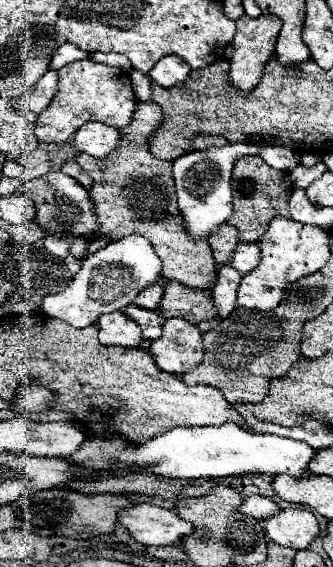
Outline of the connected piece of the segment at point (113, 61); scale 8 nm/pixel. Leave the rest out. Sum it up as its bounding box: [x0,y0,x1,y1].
[89,52,131,72]

